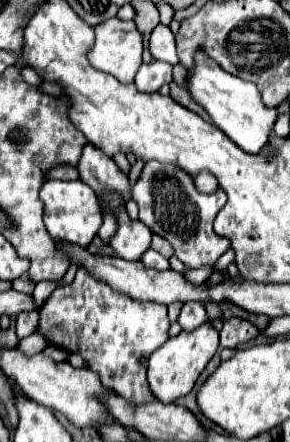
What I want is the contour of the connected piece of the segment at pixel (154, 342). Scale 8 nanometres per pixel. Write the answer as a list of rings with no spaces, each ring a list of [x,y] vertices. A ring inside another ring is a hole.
[[[78,268],[74,282],[58,286],[40,308],[38,332],[50,344],[80,354],[100,374],[104,388],[112,388],[138,406],[156,400],[148,390],[146,366],[148,356],[168,340],[168,328],[170,322],[164,304],[134,300],[96,280],[86,268]]]

